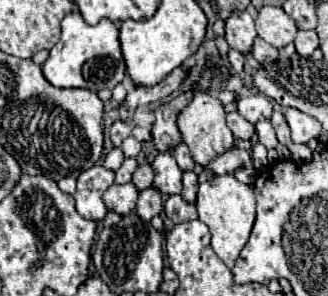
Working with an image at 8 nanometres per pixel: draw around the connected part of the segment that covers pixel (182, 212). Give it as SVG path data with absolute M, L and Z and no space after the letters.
M170 196L164 204L164 212L166 216L174 222L174 224L180 224L180 222L188 222L188 220L196 220L198 218L197 209L190 204L186 204L180 196Z

